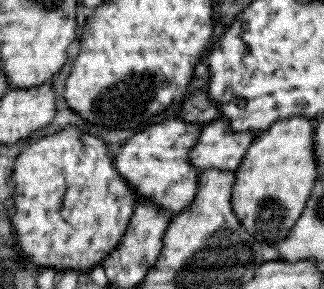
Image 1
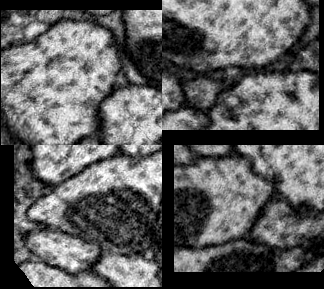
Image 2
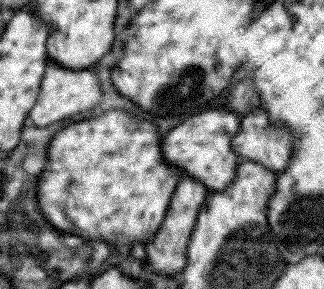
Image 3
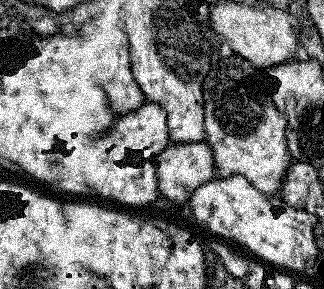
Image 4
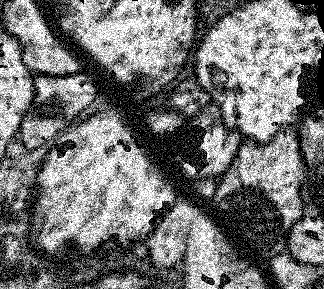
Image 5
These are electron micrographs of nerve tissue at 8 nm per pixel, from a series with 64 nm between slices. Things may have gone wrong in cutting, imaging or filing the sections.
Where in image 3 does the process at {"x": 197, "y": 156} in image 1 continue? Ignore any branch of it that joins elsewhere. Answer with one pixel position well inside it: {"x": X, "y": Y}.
{"x": 258, "y": 141}

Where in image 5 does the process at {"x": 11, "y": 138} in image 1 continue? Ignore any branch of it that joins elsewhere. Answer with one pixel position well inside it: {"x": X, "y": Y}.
{"x": 61, "y": 96}

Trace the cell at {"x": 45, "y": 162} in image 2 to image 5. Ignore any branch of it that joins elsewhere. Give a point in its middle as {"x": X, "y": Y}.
{"x": 167, "y": 245}

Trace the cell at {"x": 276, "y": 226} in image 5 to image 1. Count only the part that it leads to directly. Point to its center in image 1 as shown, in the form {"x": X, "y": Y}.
{"x": 272, "y": 184}

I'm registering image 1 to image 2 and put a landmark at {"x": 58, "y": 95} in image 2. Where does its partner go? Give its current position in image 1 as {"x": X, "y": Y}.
{"x": 92, "y": 199}

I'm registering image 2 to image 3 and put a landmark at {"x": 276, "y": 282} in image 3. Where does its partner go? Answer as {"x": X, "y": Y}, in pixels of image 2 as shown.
{"x": 125, "y": 257}

